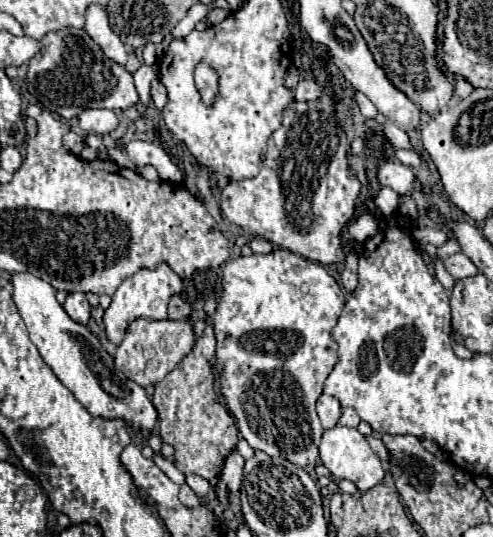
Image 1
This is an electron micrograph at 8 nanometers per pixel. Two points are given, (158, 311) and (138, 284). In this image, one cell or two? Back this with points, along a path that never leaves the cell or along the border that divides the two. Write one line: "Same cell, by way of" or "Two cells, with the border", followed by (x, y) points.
Same cell, by way of (148, 312)

